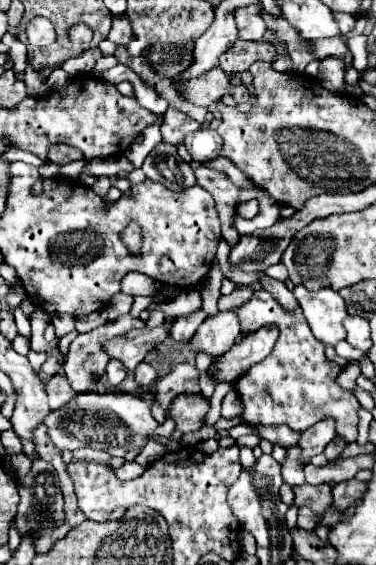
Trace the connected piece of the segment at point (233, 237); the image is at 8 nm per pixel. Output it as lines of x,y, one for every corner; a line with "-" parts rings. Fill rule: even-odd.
202,165
202,167
196,167
194,173
198,179
198,185
204,187
216,201
216,211
220,215
220,225
222,225
222,237
230,241
230,245
236,245
240,233
234,227
234,217
236,217
240,187
236,187
226,173
216,171
212,167

